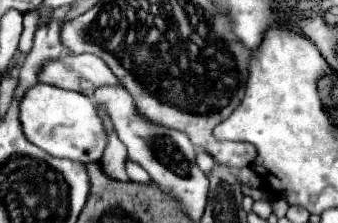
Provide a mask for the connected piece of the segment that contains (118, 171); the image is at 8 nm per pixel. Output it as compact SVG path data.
M97 105L99 117L101 121L105 121L105 133L109 133L109 145L105 147L105 153L101 157L101 169L105 175L117 179L117 181L129 181L127 173L125 173L125 161L127 161L127 149L125 145L117 139L117 135L113 133L113 125L109 121L109 117L105 117L105 109L101 109Z

